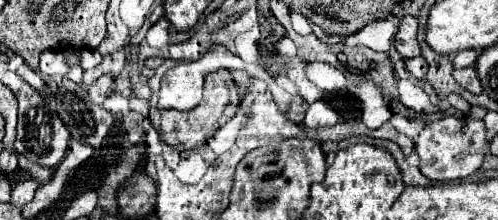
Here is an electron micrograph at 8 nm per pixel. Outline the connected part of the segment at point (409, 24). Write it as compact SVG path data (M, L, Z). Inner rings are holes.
M403 16L393 40L395 40L395 48L401 54L401 58L421 56L421 48L417 42L417 18L415 16Z

